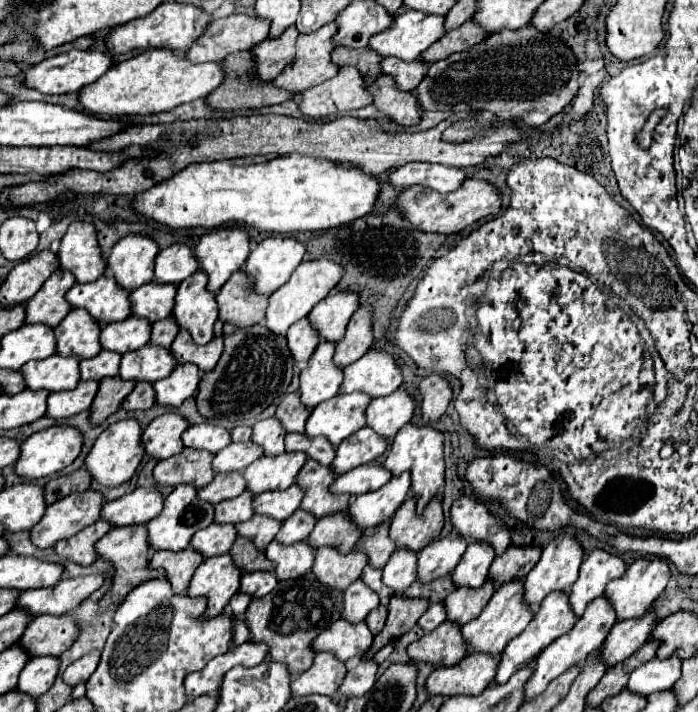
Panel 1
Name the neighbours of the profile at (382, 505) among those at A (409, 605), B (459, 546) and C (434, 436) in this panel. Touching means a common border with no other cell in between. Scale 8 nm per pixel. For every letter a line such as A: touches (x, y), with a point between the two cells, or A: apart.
A: apart
B: apart
C: touches (410, 478)

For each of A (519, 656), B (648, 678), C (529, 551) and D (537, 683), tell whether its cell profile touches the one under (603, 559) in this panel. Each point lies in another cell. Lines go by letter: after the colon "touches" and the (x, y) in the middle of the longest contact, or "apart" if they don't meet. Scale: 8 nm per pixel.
A: touches (571, 605)
B: apart
C: apart
D: touches (590, 602)

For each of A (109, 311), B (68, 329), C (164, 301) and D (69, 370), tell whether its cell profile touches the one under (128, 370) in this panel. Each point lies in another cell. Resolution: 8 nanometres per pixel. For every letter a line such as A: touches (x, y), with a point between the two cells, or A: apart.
A: apart
B: apart
C: apart
D: apart

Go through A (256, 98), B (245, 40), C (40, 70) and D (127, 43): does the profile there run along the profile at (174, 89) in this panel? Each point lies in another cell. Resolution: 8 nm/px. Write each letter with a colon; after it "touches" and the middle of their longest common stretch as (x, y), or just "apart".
A: touches (222, 82)
B: touches (202, 62)
C: touches (98, 78)
D: touches (166, 47)

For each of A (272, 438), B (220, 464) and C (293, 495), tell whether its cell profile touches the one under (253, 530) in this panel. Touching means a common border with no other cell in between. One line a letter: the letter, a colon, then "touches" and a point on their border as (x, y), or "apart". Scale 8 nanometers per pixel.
A: apart
B: apart
C: touches (269, 516)

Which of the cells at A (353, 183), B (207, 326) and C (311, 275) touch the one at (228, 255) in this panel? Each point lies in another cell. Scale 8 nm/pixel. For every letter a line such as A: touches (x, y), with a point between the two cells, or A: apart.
A: touches (223, 226)
B: touches (207, 280)
C: apart

